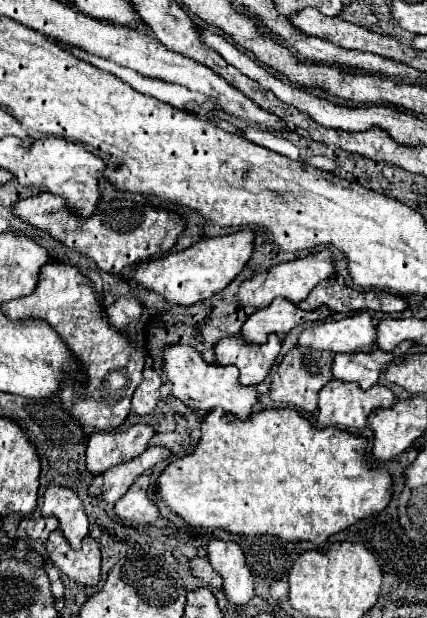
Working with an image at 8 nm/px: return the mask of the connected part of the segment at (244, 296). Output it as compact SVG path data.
M329 249L309 253L307 257L275 265L269 271L259 273L253 279L245 281L241 285L241 289L239 289L239 301L241 301L241 305L253 305L257 309L267 307L275 297L285 297L285 299L289 299L293 303L299 303L309 295L309 291L315 285L319 285L321 281L327 281L333 273L335 273L335 257L333 257L333 253Z

